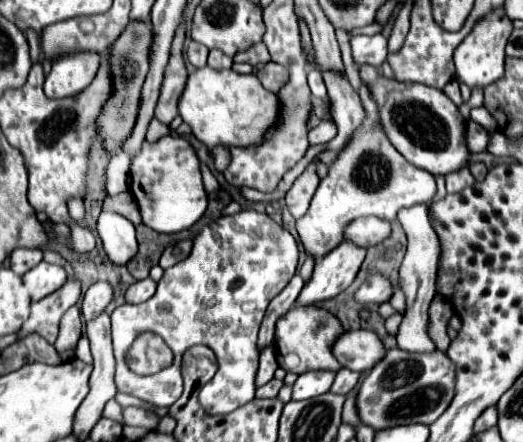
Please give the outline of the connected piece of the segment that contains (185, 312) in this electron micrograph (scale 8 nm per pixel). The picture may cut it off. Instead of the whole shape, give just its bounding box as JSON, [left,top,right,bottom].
[111,211,299,415]

